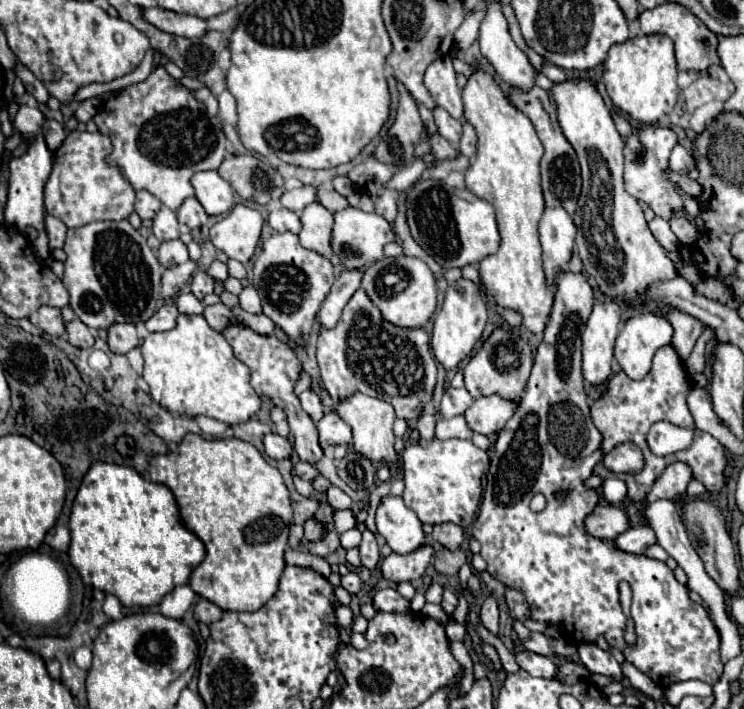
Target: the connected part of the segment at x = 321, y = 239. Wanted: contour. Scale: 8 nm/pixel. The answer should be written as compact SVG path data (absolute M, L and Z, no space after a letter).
M309 203L299 213L301 219L301 231L299 241L305 249L317 251L323 257L331 257L331 227L333 227L333 213L327 211L321 203Z

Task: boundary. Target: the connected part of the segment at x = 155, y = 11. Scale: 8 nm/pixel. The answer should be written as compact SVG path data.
M149 7L141 11L141 17L155 25L157 29L171 33L171 35L181 35L181 37L201 37L207 31L207 23L199 17L193 15L179 15L167 9L159 7Z

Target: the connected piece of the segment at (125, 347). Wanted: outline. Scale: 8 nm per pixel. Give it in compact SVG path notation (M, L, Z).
M123 323L123 325L111 325L109 327L109 339L107 345L113 353L125 355L131 349L139 347L139 337L137 337L137 329L133 323Z

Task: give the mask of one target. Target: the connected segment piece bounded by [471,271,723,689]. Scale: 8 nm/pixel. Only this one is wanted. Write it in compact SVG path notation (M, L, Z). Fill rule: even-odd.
M571 271L561 273L557 279L553 311L545 337L537 349L527 391L495 443L495 455L491 457L491 469L487 473L487 487L471 533L481 543L481 557L487 561L489 573L497 575L501 583L507 583L507 587L513 587L525 595L531 609L531 619L559 625L563 635L575 645L595 641L599 635L603 635L611 647L623 651L625 659L649 675L661 689L689 679L713 685L723 673L723 663L719 659L719 633L705 607L689 599L687 587L675 579L673 571L663 561L649 559L645 555L629 555L619 551L613 541L589 537L583 529L585 517L599 503L597 491L589 491L583 485L591 473L573 471L575 467L581 467L585 457L589 457L601 445L601 433L591 421L581 375L581 333L591 309L593 289L587 275ZM535 493L543 493L547 497L547 509L541 513L533 513L529 509ZM619 581L629 581L633 593L629 615L637 625L637 647L629 647L623 637L627 617L623 615L619 603Z

